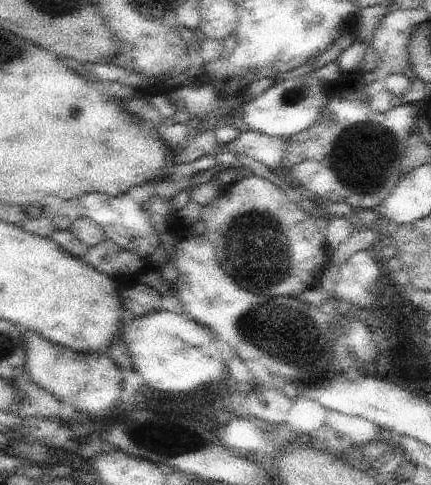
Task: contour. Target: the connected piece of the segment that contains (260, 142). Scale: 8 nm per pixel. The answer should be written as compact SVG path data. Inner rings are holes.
M175 123L175 125L171 125L171 127L157 127L157 133L159 133L159 137L161 137L161 139L173 149L173 161L175 161L175 165L179 165L179 163L187 163L187 161L193 161L193 159L197 159L197 157L201 157L201 155L217 155L219 151L225 149L225 151L231 151L231 153L235 153L235 155L245 153L245 155L257 159L259 163L267 165L267 169L273 171L273 173L277 175L277 179L283 179L287 185L295 183L289 165L285 165L287 137L269 137L267 133L259 133L259 131L243 129L241 135L239 135L235 141L231 141L231 143L227 143L227 145L217 145L215 129L203 131L203 133L195 135L195 137L189 141L189 129L187 129L185 123Z

